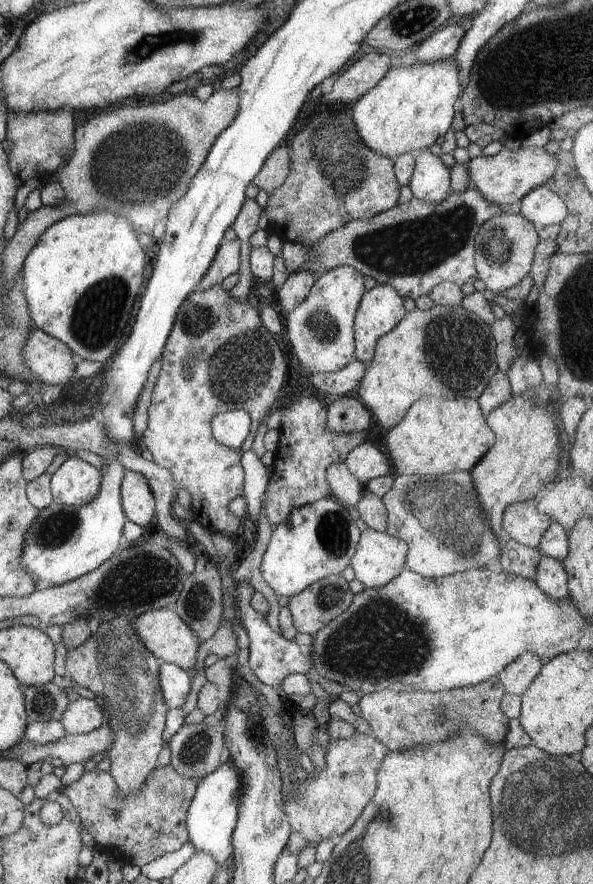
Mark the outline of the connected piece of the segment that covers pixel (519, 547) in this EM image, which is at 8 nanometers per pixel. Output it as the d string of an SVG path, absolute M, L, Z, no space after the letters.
M509 539L501 546L498 566L504 573L510 573L511 575L533 581L541 555L537 548Z

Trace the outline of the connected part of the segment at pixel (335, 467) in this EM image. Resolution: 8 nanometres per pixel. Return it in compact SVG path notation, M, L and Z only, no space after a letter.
M334 463L328 467L328 484L334 497L347 508L356 506L365 492L362 490L362 483L344 463Z

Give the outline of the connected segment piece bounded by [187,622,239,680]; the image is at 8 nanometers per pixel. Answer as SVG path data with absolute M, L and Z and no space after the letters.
M232 624L218 629L206 642L200 643L197 650L198 663L191 669L188 669L189 675L192 677L196 671L203 670L204 659L210 654L216 654L221 658L237 656L239 652L236 643L236 634L232 630Z

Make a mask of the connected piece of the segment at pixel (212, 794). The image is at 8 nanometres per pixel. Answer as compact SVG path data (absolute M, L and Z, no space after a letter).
M228 760L220 768L200 780L187 810L188 842L193 844L197 851L210 854L219 865L228 860L228 856L233 852L231 836L237 823L241 794L241 775Z

